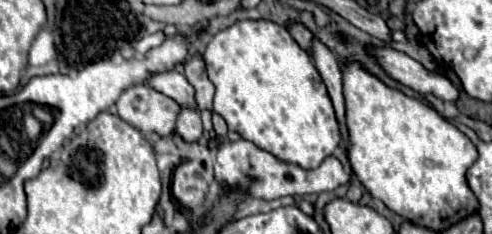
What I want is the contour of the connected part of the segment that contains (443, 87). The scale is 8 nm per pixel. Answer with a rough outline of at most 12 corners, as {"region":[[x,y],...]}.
{"region":[[389,46],[373,48],[391,78],[443,102],[459,88],[443,74]]}

